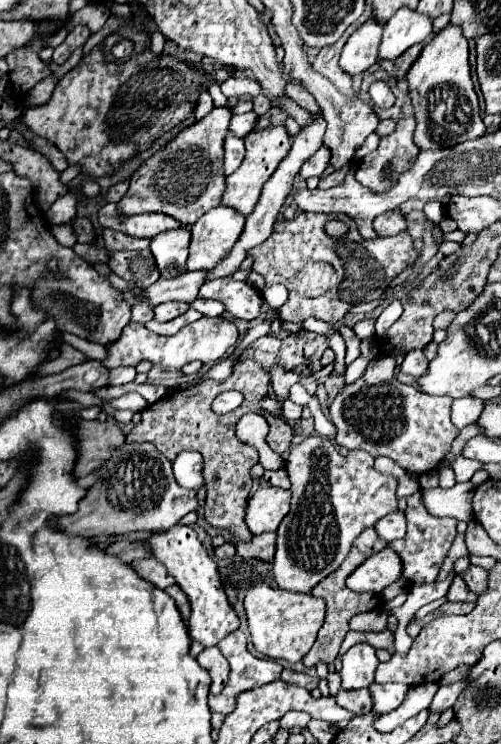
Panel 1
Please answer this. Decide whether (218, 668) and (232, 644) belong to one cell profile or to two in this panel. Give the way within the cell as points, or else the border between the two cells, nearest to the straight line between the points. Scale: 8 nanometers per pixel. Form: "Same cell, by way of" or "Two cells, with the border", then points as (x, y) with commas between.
Two cells, with the border (209, 692), (213, 695), (221, 694), (228, 685), (230, 675), (230, 664), (217, 646)

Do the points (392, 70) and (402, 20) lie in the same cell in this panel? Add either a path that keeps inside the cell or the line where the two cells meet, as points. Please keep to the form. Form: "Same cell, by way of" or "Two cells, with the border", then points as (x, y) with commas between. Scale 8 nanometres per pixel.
Two cells, with the border (378, 60), (398, 58), (400, 54), (405, 53), (405, 51), (409, 50), (412, 46), (418, 45), (419, 43), (423, 43)

